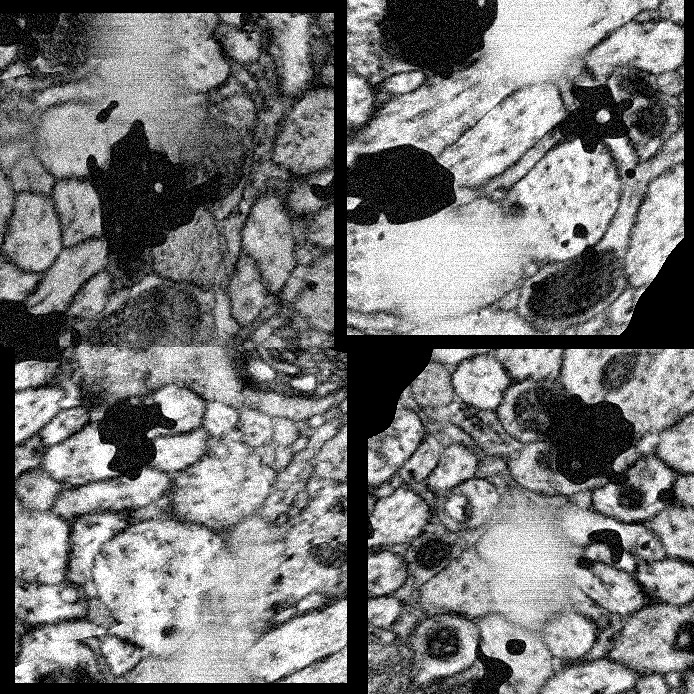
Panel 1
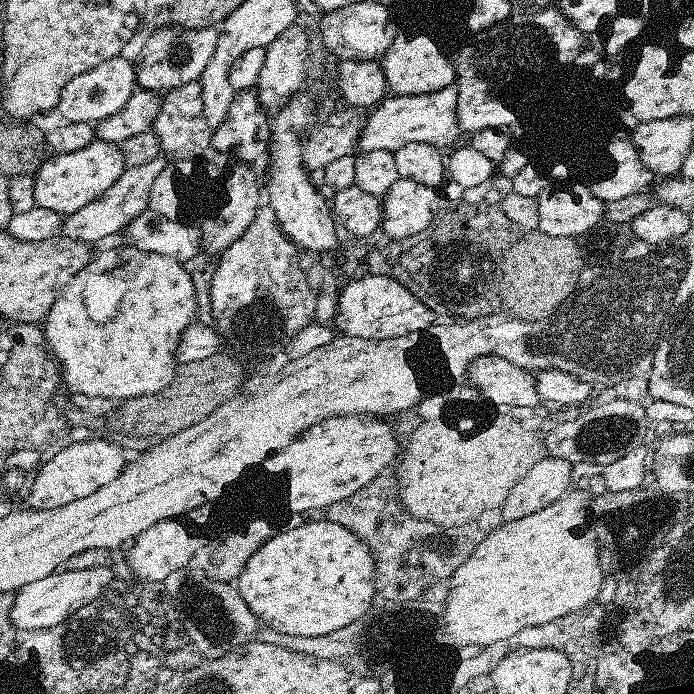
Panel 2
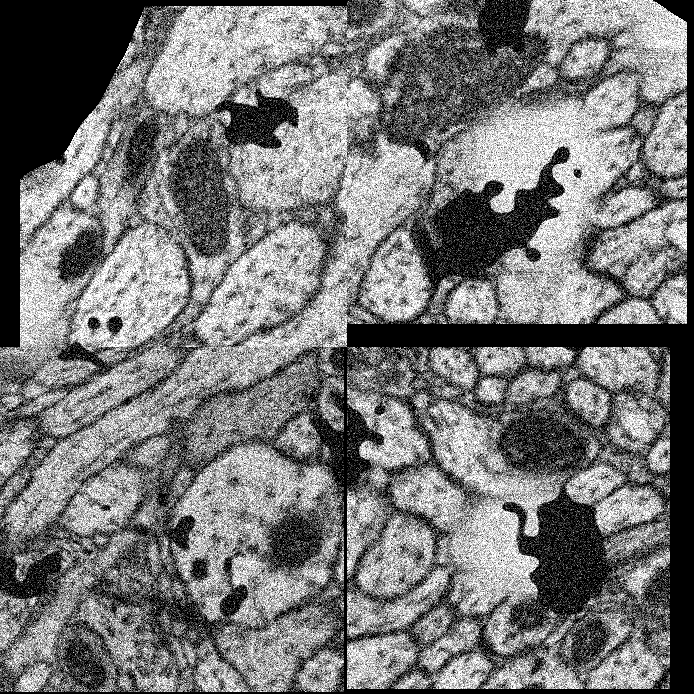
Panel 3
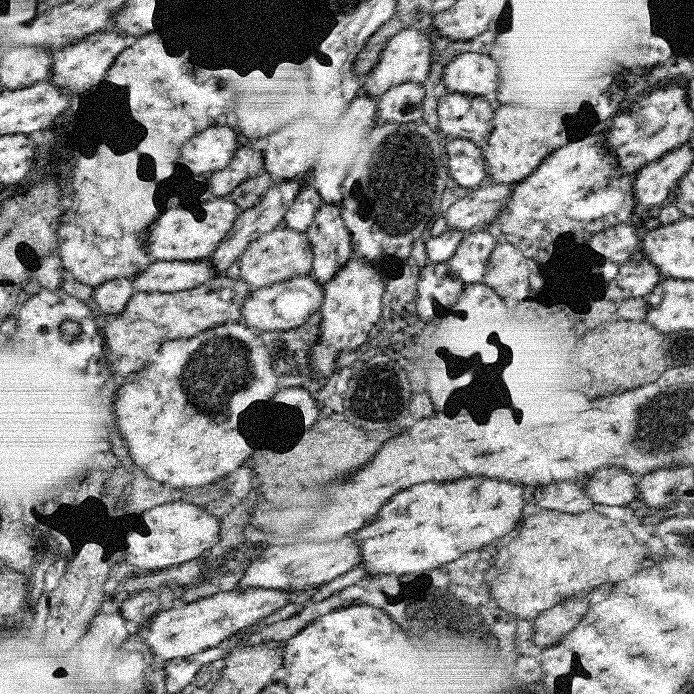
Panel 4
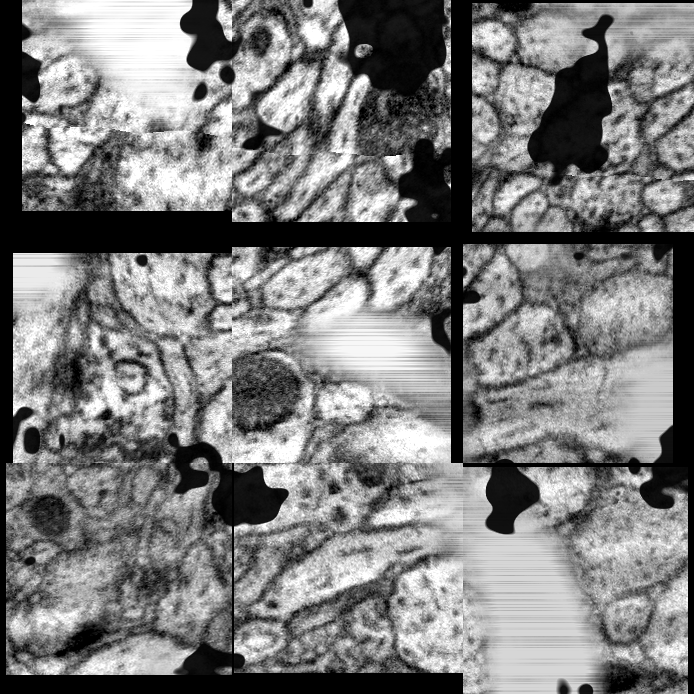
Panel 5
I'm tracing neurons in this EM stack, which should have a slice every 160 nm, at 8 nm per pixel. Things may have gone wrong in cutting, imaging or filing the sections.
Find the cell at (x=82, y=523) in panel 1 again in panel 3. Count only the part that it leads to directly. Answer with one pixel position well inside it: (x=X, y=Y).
(x=353, y=520)

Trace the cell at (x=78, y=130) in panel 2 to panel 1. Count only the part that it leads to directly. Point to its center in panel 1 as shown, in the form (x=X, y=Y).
(x=66, y=423)

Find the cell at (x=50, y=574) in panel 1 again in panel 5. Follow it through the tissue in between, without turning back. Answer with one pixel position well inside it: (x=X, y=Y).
(x=304, y=282)

